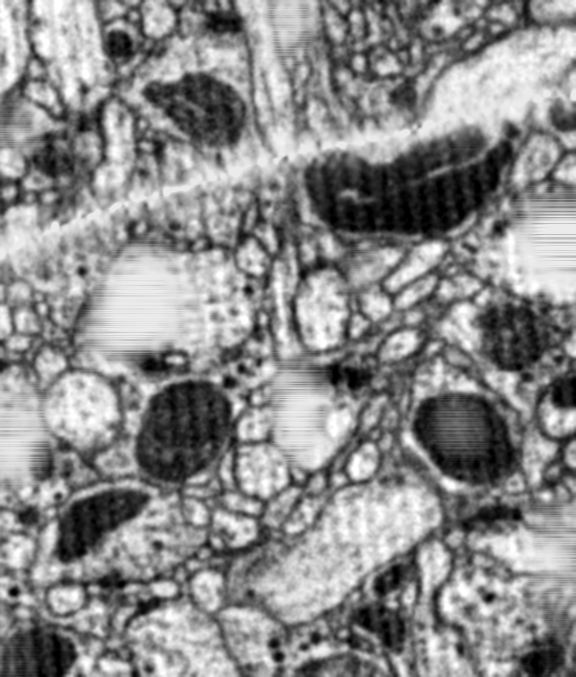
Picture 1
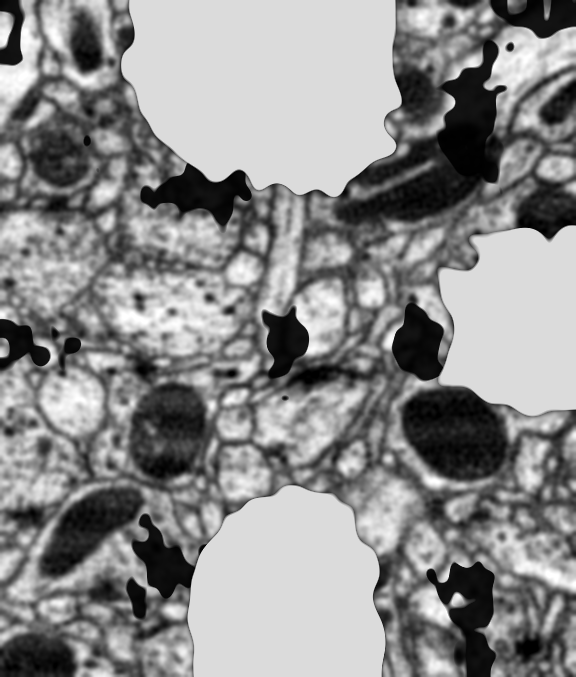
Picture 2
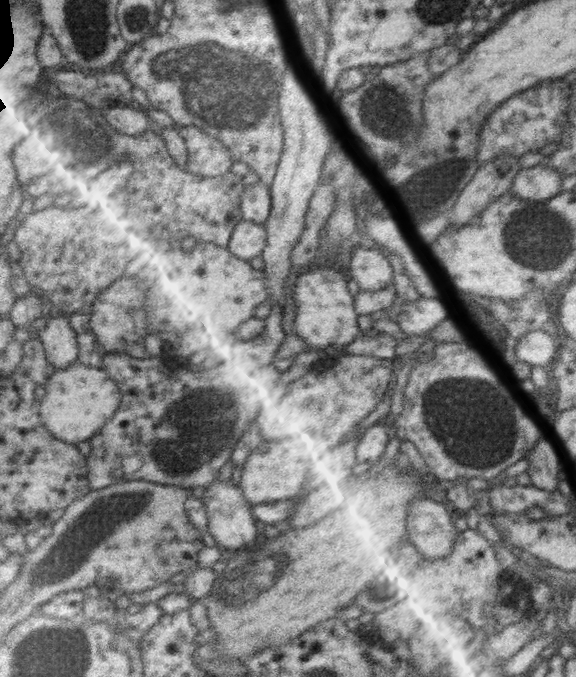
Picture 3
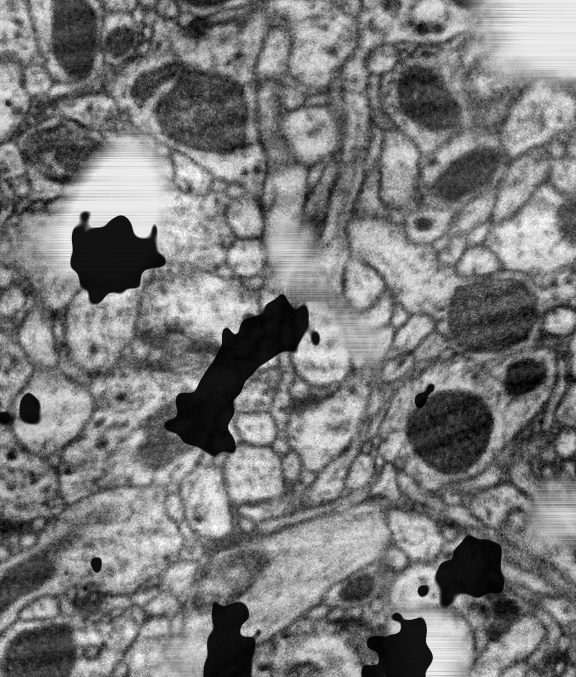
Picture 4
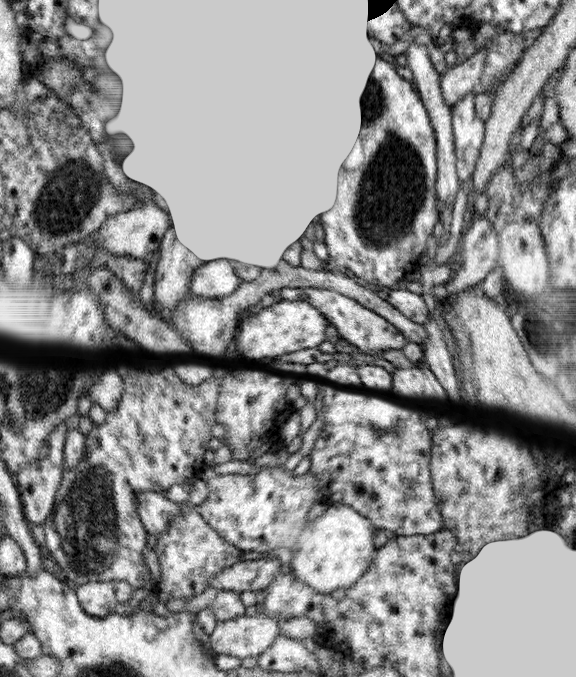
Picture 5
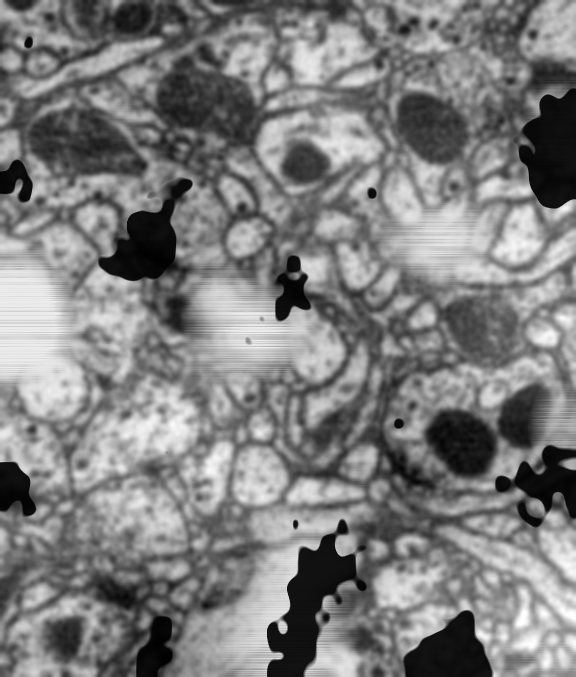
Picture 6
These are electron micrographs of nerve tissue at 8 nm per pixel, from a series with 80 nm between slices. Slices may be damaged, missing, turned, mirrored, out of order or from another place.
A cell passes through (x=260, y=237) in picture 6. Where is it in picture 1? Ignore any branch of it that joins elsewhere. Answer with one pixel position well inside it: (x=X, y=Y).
(x=254, y=260)

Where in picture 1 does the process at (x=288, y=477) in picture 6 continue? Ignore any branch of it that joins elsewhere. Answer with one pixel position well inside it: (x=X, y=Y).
(x=264, y=471)

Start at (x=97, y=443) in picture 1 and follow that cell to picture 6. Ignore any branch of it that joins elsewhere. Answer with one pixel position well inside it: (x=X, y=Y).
(x=54, y=389)

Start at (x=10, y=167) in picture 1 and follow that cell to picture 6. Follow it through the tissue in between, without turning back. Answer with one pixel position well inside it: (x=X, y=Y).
(x=5, y=148)

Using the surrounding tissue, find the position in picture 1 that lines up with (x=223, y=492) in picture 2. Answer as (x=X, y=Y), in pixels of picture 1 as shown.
(x=236, y=486)

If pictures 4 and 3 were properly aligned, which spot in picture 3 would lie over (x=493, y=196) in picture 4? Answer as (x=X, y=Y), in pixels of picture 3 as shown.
(x=450, y=210)

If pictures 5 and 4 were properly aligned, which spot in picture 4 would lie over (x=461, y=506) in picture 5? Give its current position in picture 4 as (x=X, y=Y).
(x=88, y=520)

